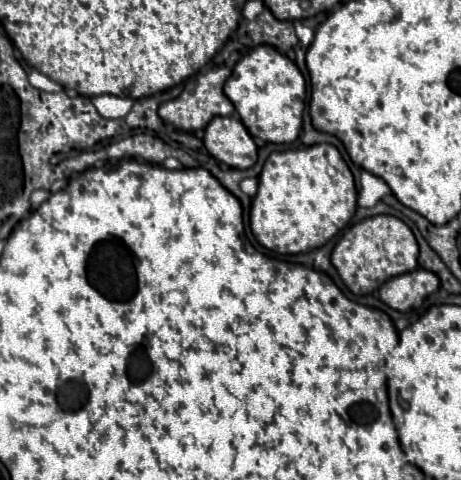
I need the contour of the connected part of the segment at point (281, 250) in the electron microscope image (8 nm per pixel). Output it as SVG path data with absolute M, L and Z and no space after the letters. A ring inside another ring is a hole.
M314 144L300 150L272 152L260 172L258 192L252 200L250 210L250 228L256 240L278 254L300 254L324 246L334 238L352 218L356 210L356 186L350 168L342 160L340 152L332 144Z

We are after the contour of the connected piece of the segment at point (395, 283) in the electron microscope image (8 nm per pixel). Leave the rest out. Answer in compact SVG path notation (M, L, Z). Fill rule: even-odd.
M418 268L414 272L394 276L386 284L380 286L380 300L398 312L414 310L414 306L422 306L424 298L438 290L438 276Z

